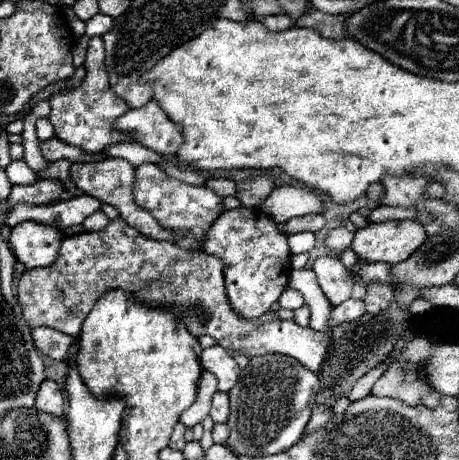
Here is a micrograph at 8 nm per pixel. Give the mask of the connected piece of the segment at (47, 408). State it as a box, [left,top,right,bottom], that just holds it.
[36,380,64,416]

